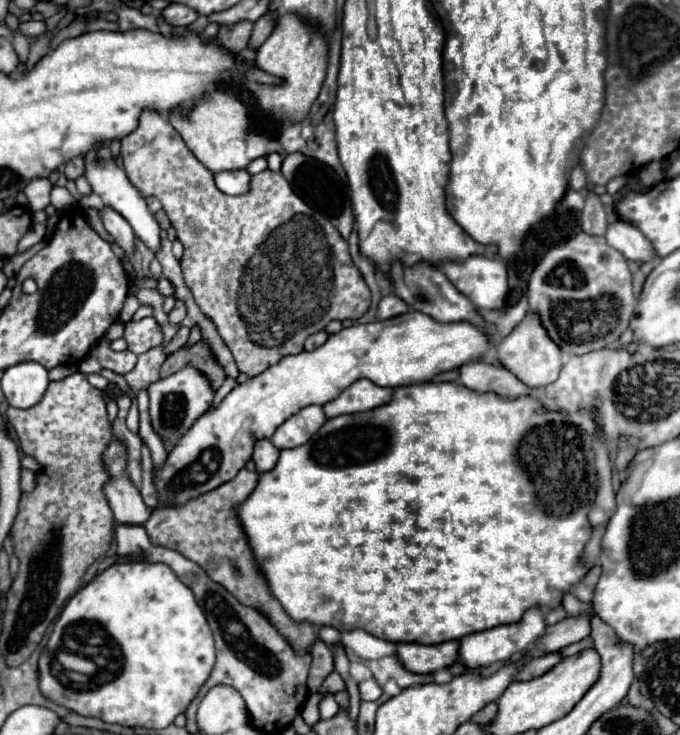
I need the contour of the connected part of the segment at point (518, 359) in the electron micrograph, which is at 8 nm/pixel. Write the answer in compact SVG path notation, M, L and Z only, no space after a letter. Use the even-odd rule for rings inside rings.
M527 313L525 319L497 343L497 357L505 369L515 373L515 377L529 387L545 387L553 383L561 371L561 349L555 345L555 341L551 341L537 313Z

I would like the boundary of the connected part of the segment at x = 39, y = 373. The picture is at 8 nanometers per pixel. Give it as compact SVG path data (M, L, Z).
M21 361L3 371L1 389L11 407L29 409L37 405L47 391L47 369L37 361Z

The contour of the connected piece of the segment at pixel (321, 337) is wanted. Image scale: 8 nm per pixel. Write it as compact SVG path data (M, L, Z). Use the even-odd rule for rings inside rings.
M317 331L317 333L313 333L313 335L309 335L307 337L307 341L305 341L305 349L307 351L313 351L315 347L319 347L319 345L323 345L325 341L327 341L327 331Z

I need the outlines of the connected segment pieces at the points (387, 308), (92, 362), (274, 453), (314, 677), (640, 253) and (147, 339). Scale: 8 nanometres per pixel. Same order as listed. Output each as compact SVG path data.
M385 295L377 307L377 319L391 319L407 311L407 305L397 295Z
M91 356L85 357L79 364L79 371L85 375L99 373L102 370L99 362Z
M261 439L261 441L255 443L253 461L255 461L259 473L265 473L267 469L273 469L277 459L279 459L279 449L275 449L275 445L271 445L269 439Z
M317 639L311 645L311 653L313 653L313 665L309 670L307 686L310 693L315 693L315 691L319 691L321 683L335 667L333 667L333 651L321 639Z
M617 219L615 223L607 225L605 239L613 249L621 251L627 259L633 259L637 263L655 259L655 251L651 249L651 243L643 237L643 233L639 233L639 229L635 229L635 225L623 219Z
M143 317L139 321L131 319L129 323L125 323L123 339L127 341L127 349L139 355L153 347L159 347L163 343L163 331L155 317Z

